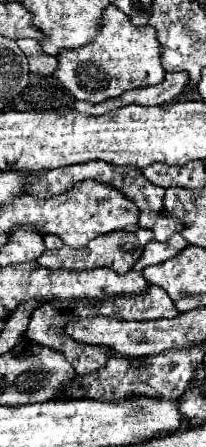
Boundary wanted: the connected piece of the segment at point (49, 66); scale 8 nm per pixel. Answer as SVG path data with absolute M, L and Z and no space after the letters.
M18 40L18 46L26 54L26 58L28 58L30 72L40 74L40 76L50 76L56 70L56 66L58 66L56 56L46 54L42 50L40 42L34 42L34 40Z

